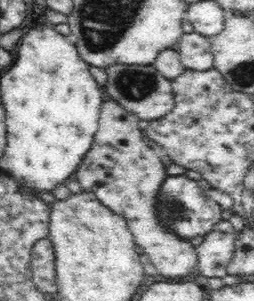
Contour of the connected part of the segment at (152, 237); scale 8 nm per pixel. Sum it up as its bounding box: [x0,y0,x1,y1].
[73,98,198,278]

